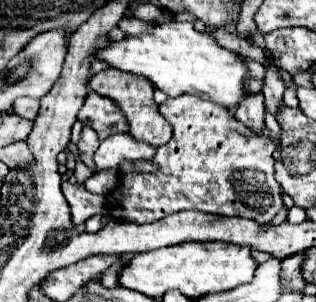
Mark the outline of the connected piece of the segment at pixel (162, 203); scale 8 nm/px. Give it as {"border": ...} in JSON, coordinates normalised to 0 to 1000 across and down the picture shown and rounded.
{"border":[[[576,311],[557,325],[532,325],[506,344],[506,377],[544,411],[551,450],[532,477],[506,483],[494,503],[487,536],[506,543],[506,563],[487,576],[418,576],[418,536],[386,536],[380,570],[399,570],[386,589],[386,609],[335,649],[348,669],[348,709],[367,728],[399,728],[424,742],[462,742],[525,722],[532,709],[570,702],[570,695],[639,695],[658,709],[690,715],[759,715],[791,722],[804,735],[842,742],[873,715],[873,702],[892,689],[886,636],[892,623],[867,596],[867,497],[873,477],[861,457],[797,437],[791,424],[766,417],[741,391],[734,371],[722,371],[709,351],[690,351],[677,338],[639,331],[627,318]]]}

